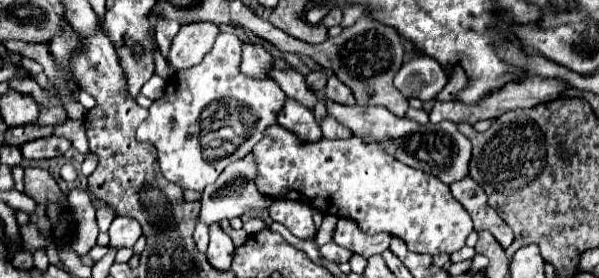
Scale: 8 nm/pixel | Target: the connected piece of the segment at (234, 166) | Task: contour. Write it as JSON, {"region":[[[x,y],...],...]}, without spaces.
{"region":[[[253,153],[243,157],[243,159],[237,159],[237,161],[229,163],[225,167],[225,171],[219,175],[219,179],[203,191],[203,197],[201,197],[201,219],[207,225],[211,225],[211,223],[217,223],[217,221],[223,221],[223,219],[241,217],[247,211],[265,211],[265,209],[269,209],[271,203],[273,203],[273,197],[263,195],[257,189],[255,181],[257,181],[257,161],[255,161]]]}

